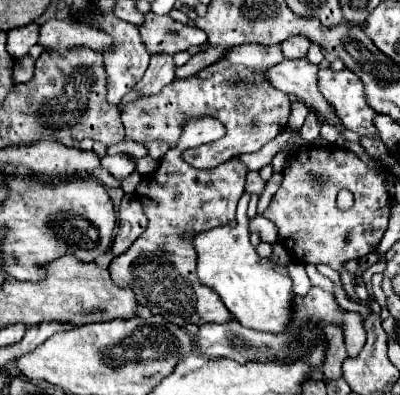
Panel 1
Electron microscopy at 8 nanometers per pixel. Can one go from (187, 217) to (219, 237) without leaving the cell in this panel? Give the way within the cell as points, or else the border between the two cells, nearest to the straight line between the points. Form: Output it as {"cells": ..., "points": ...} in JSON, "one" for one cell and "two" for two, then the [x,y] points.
{"cells":"two","points":[[187,233],[194,231],[212,230],[217,226],[228,226]]}

